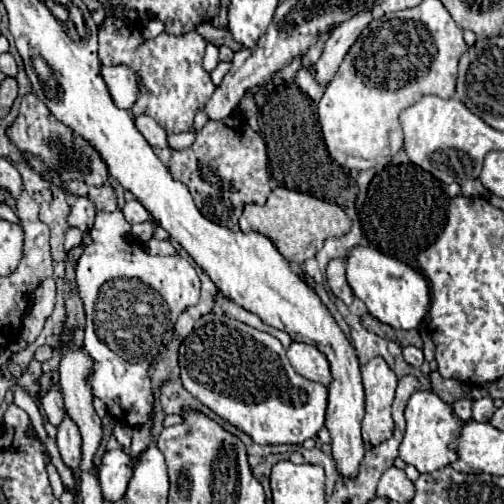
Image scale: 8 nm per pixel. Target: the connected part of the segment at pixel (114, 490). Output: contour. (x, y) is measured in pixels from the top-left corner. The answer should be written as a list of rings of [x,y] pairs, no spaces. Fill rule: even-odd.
[[[118,448],[104,454],[100,464],[100,484],[102,484],[102,496],[106,502],[118,502],[124,498],[128,482],[132,478],[132,466],[130,466],[128,454]]]

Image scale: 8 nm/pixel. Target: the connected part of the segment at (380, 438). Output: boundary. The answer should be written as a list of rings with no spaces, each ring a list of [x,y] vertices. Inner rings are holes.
[[[376,356],[362,366],[366,392],[366,416],[362,420],[362,438],[368,444],[380,444],[392,436],[392,402],[398,378],[384,358]]]

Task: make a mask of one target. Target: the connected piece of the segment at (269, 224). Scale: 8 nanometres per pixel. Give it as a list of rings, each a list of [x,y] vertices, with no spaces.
[[[284,186],[274,188],[266,204],[244,206],[244,214],[240,216],[242,232],[254,230],[268,236],[276,244],[276,248],[284,254],[284,258],[294,266],[300,266],[304,260],[312,258],[322,248],[326,238],[344,236],[350,230],[350,226],[352,222],[348,214],[338,204],[332,204],[296,190],[288,190]]]

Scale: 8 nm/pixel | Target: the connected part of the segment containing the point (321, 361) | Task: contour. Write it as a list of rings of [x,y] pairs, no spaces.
[[[292,342],[288,348],[288,358],[300,376],[312,382],[320,382],[324,386],[332,382],[328,360],[318,348],[304,344],[304,342]]]

